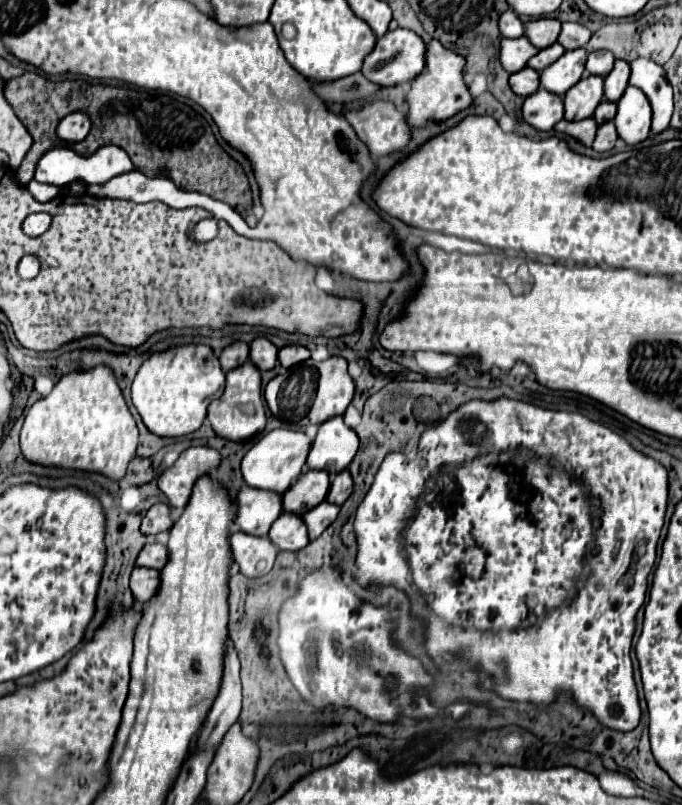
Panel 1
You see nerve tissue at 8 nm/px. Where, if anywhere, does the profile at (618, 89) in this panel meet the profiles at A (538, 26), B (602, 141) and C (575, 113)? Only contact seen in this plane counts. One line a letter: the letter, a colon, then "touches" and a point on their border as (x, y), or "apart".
A: apart
B: apart
C: touches (603, 87)

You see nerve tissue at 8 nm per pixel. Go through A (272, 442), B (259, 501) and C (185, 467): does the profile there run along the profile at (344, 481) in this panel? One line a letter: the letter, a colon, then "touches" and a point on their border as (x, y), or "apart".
A: apart
B: apart
C: apart

